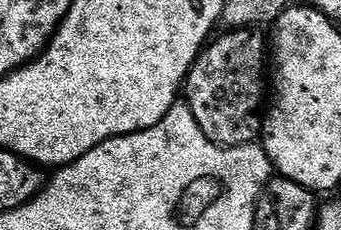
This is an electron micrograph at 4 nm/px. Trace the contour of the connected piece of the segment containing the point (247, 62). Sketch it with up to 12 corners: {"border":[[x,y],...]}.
{"border":[[213,38],[186,80],[194,121],[219,147],[256,143],[266,39]]}

